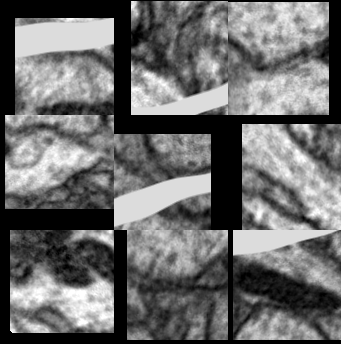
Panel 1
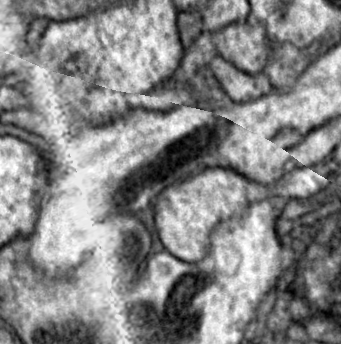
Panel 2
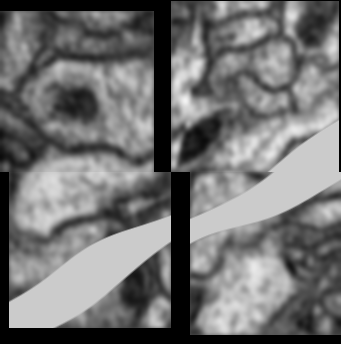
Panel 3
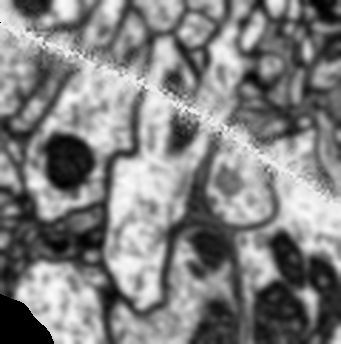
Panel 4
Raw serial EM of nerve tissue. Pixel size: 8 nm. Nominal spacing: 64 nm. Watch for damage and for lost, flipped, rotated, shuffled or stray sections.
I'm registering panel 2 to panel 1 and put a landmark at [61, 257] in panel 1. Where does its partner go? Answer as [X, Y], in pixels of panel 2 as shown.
[172, 319]

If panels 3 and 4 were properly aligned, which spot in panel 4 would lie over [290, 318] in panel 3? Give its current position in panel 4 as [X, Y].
[331, 162]

